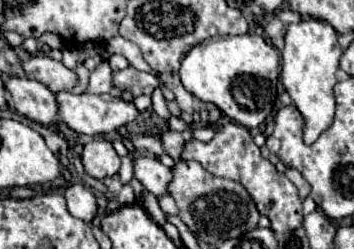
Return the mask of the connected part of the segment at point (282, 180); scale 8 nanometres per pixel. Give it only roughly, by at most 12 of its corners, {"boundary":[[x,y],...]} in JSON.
{"boundary":[[246,127],[192,139],[182,159],[240,181],[274,233],[302,227],[302,199]]}

